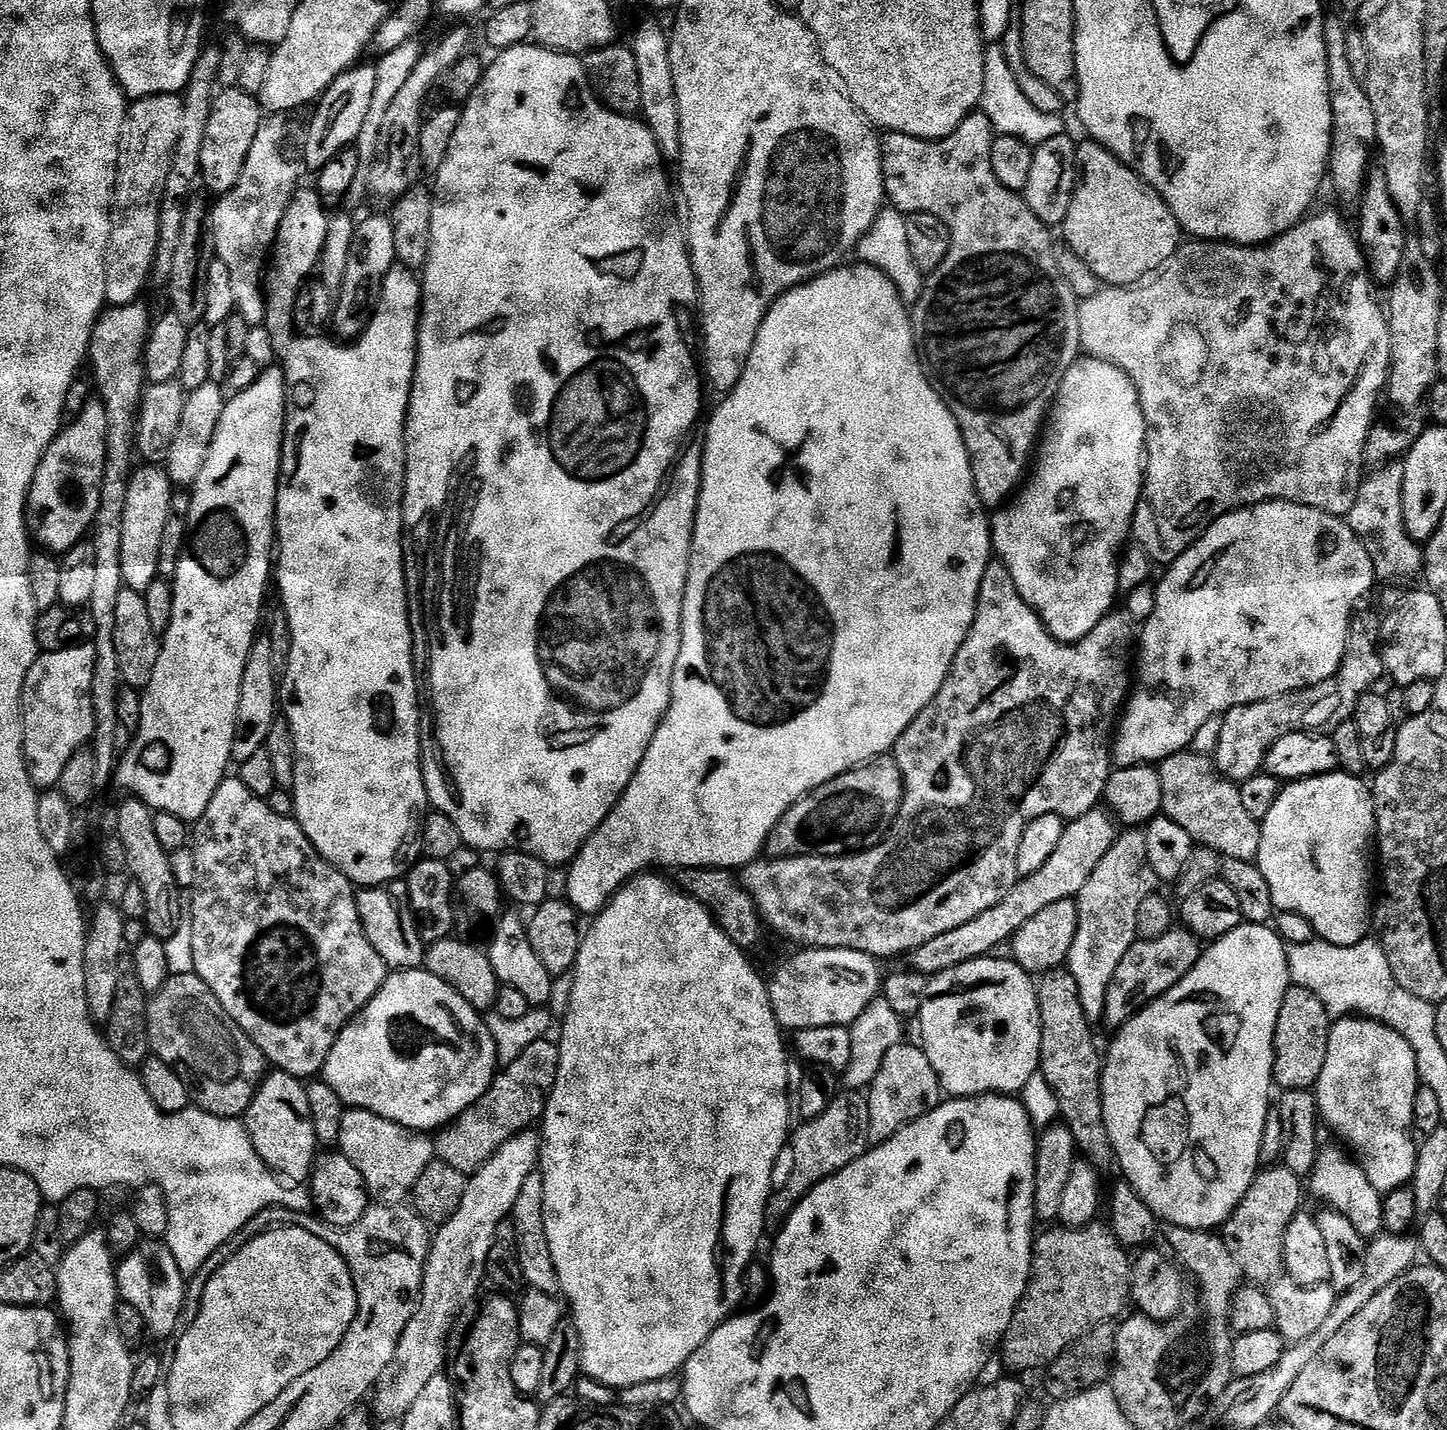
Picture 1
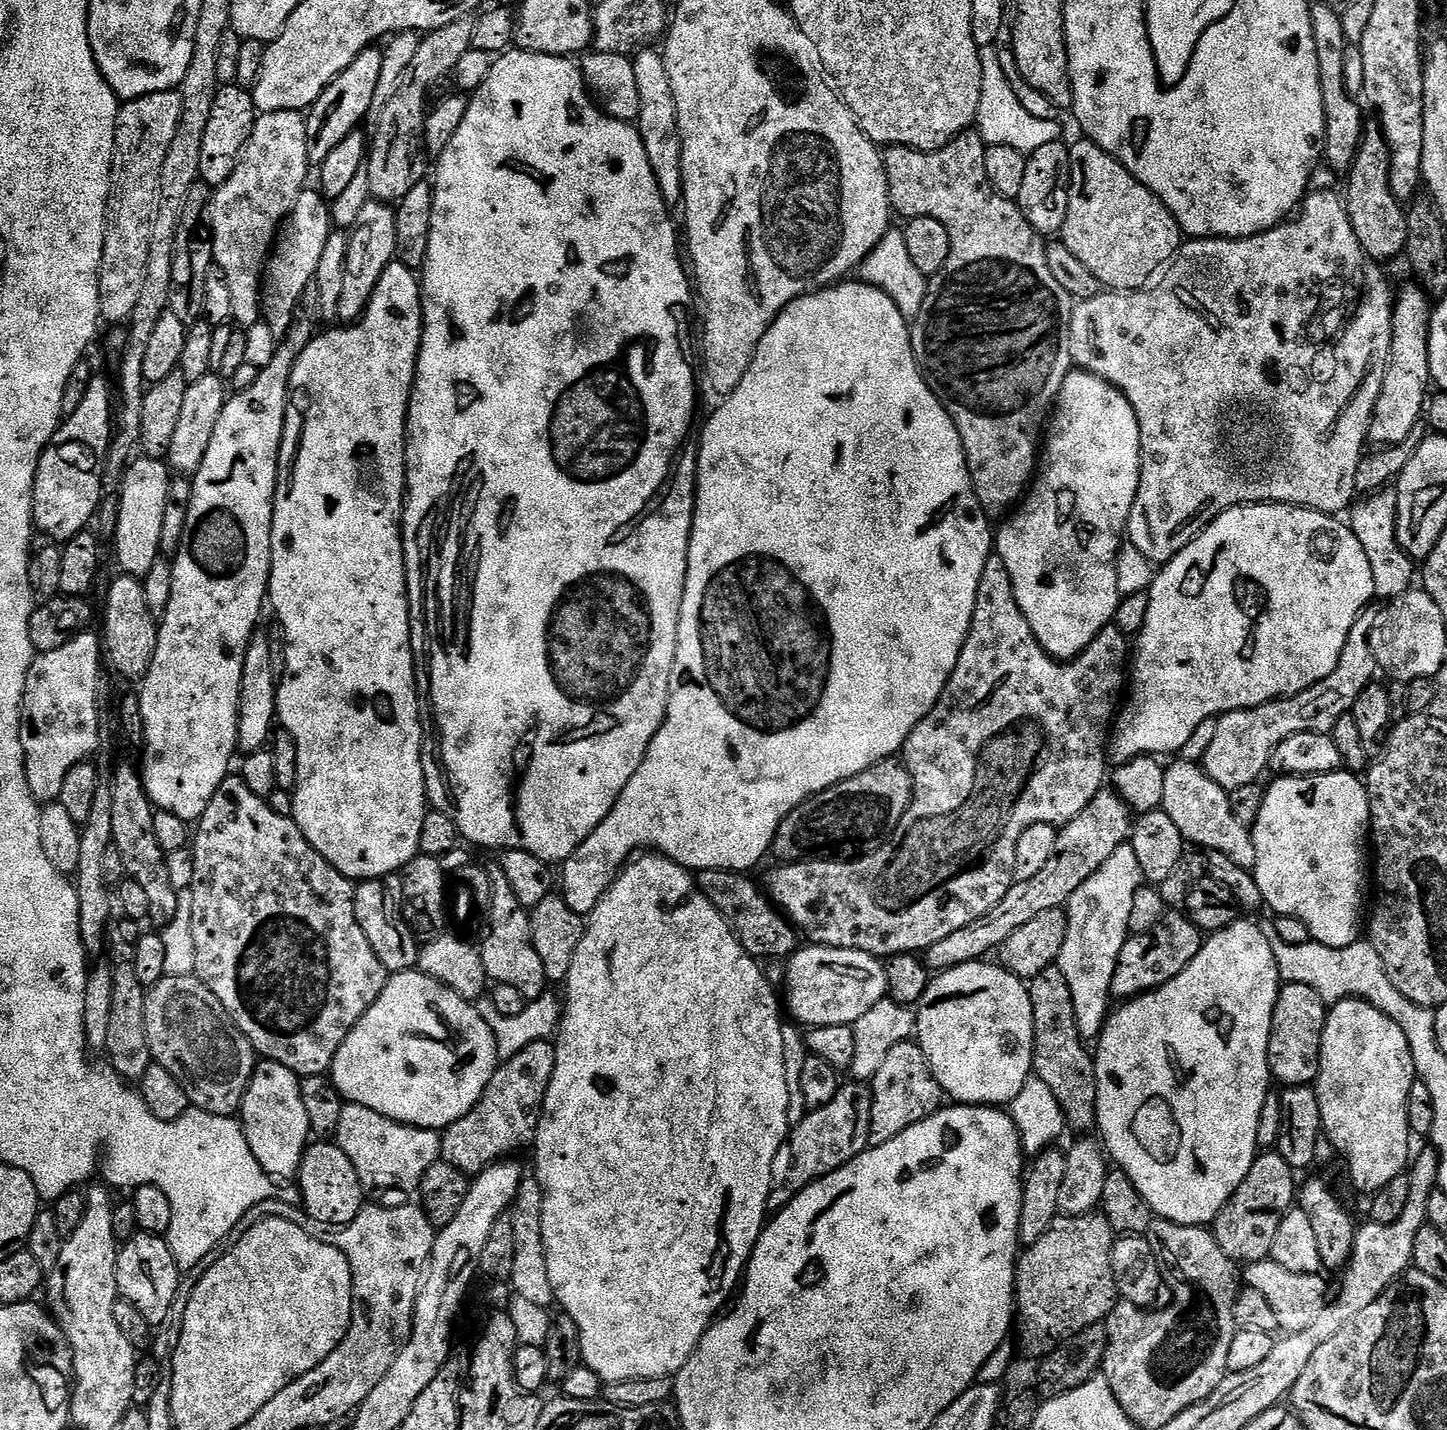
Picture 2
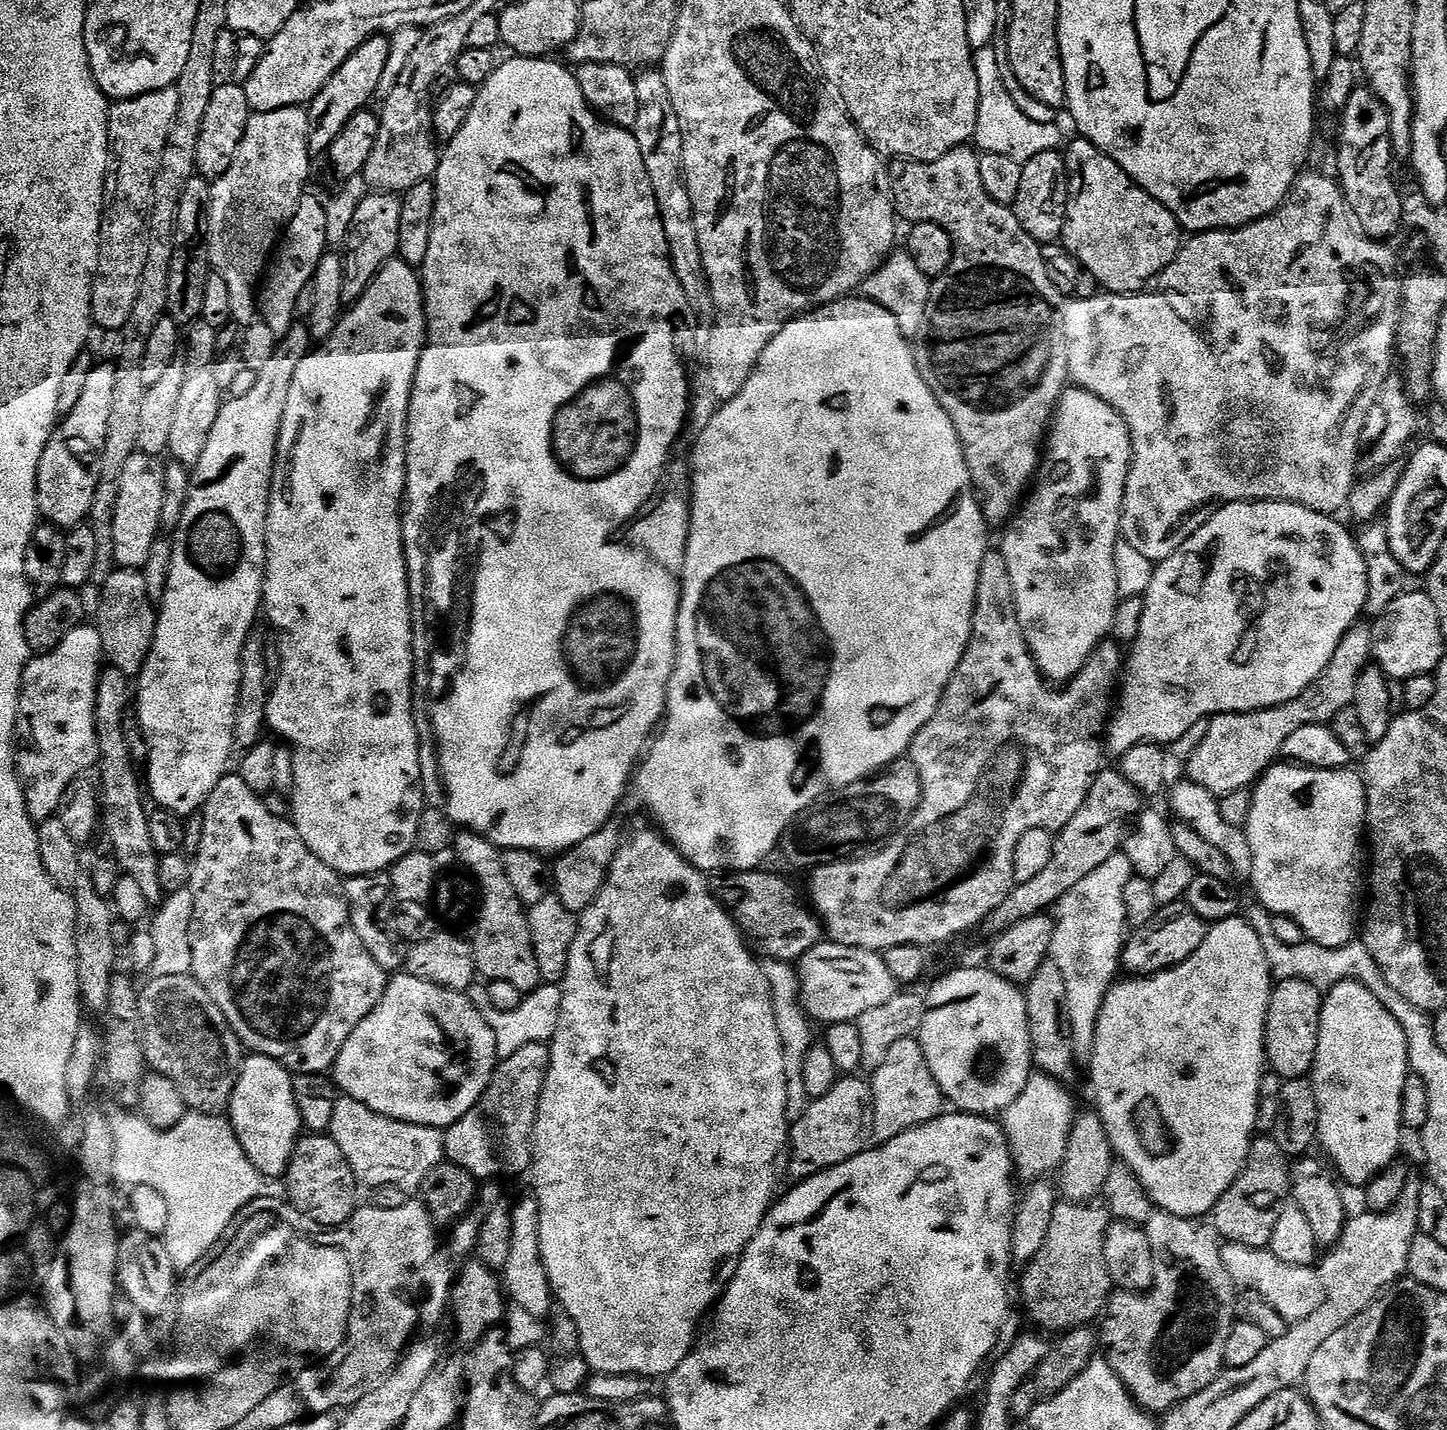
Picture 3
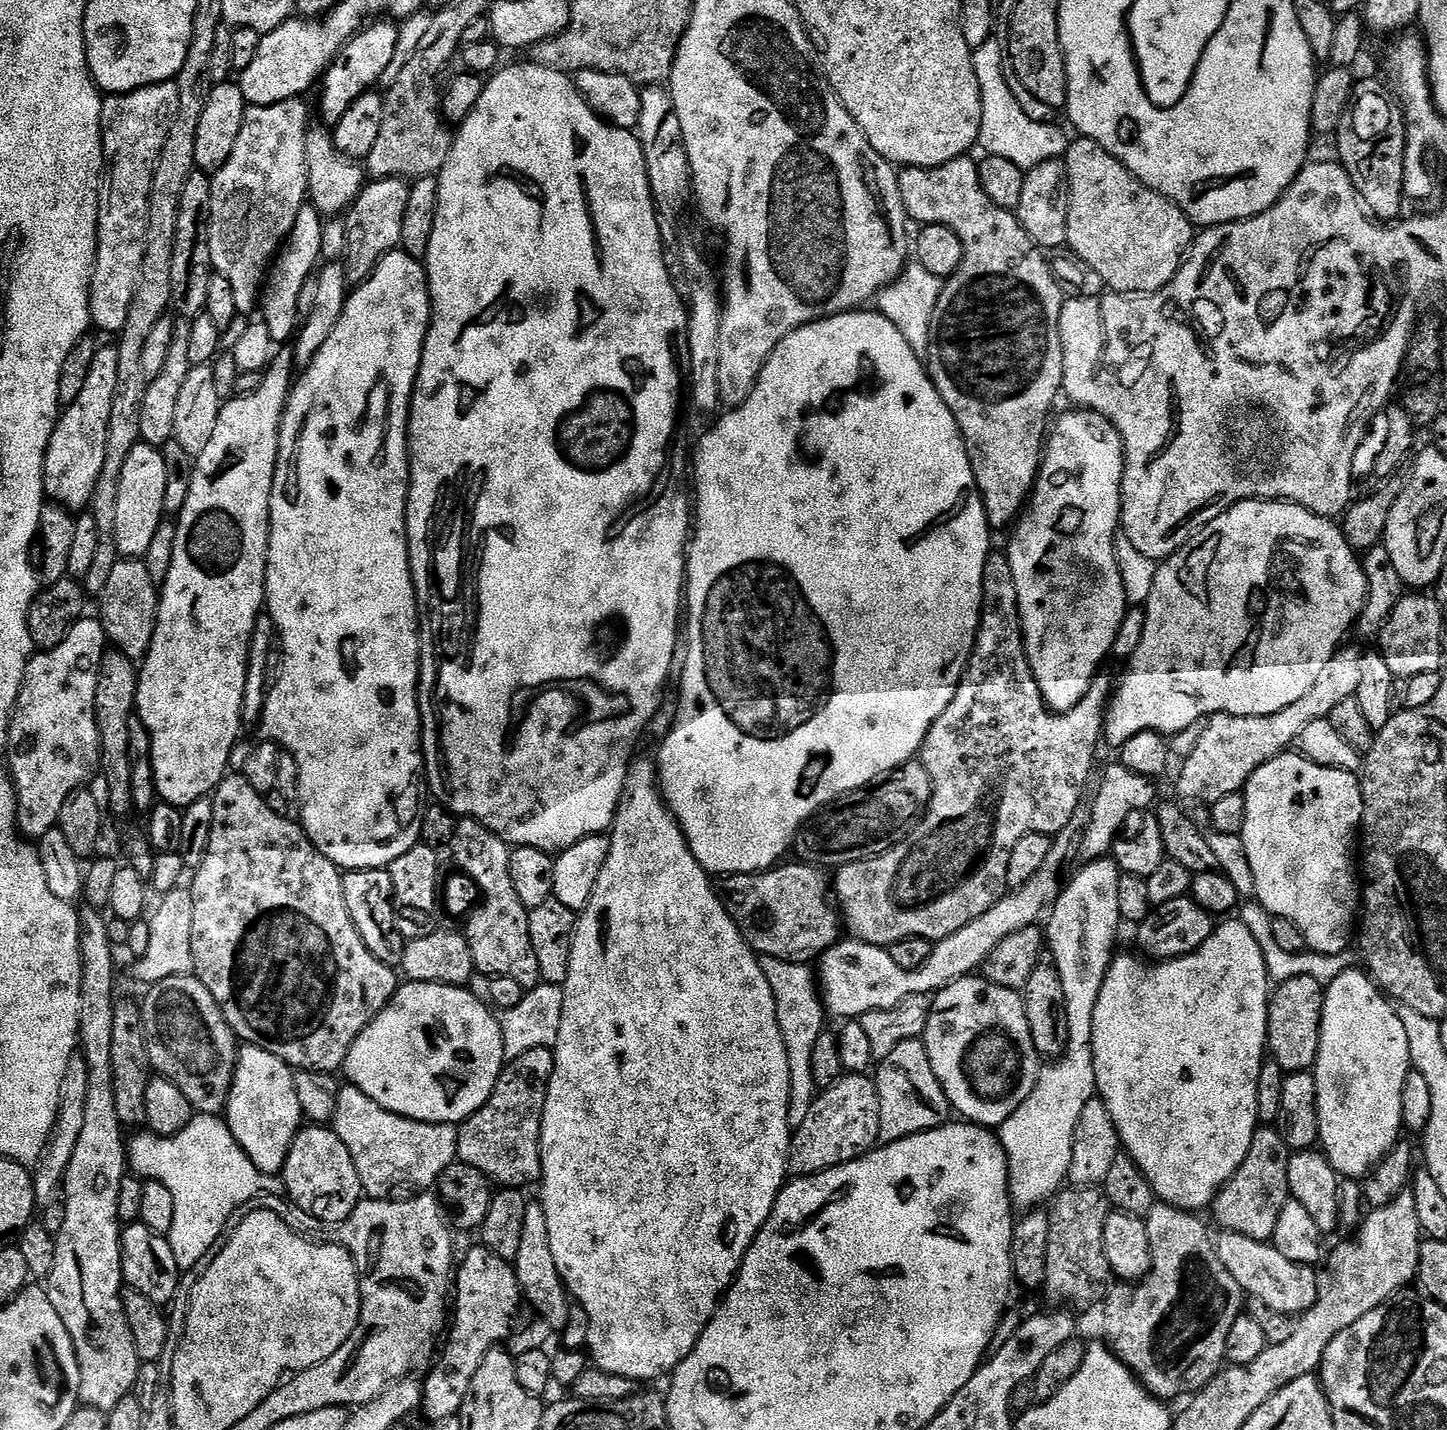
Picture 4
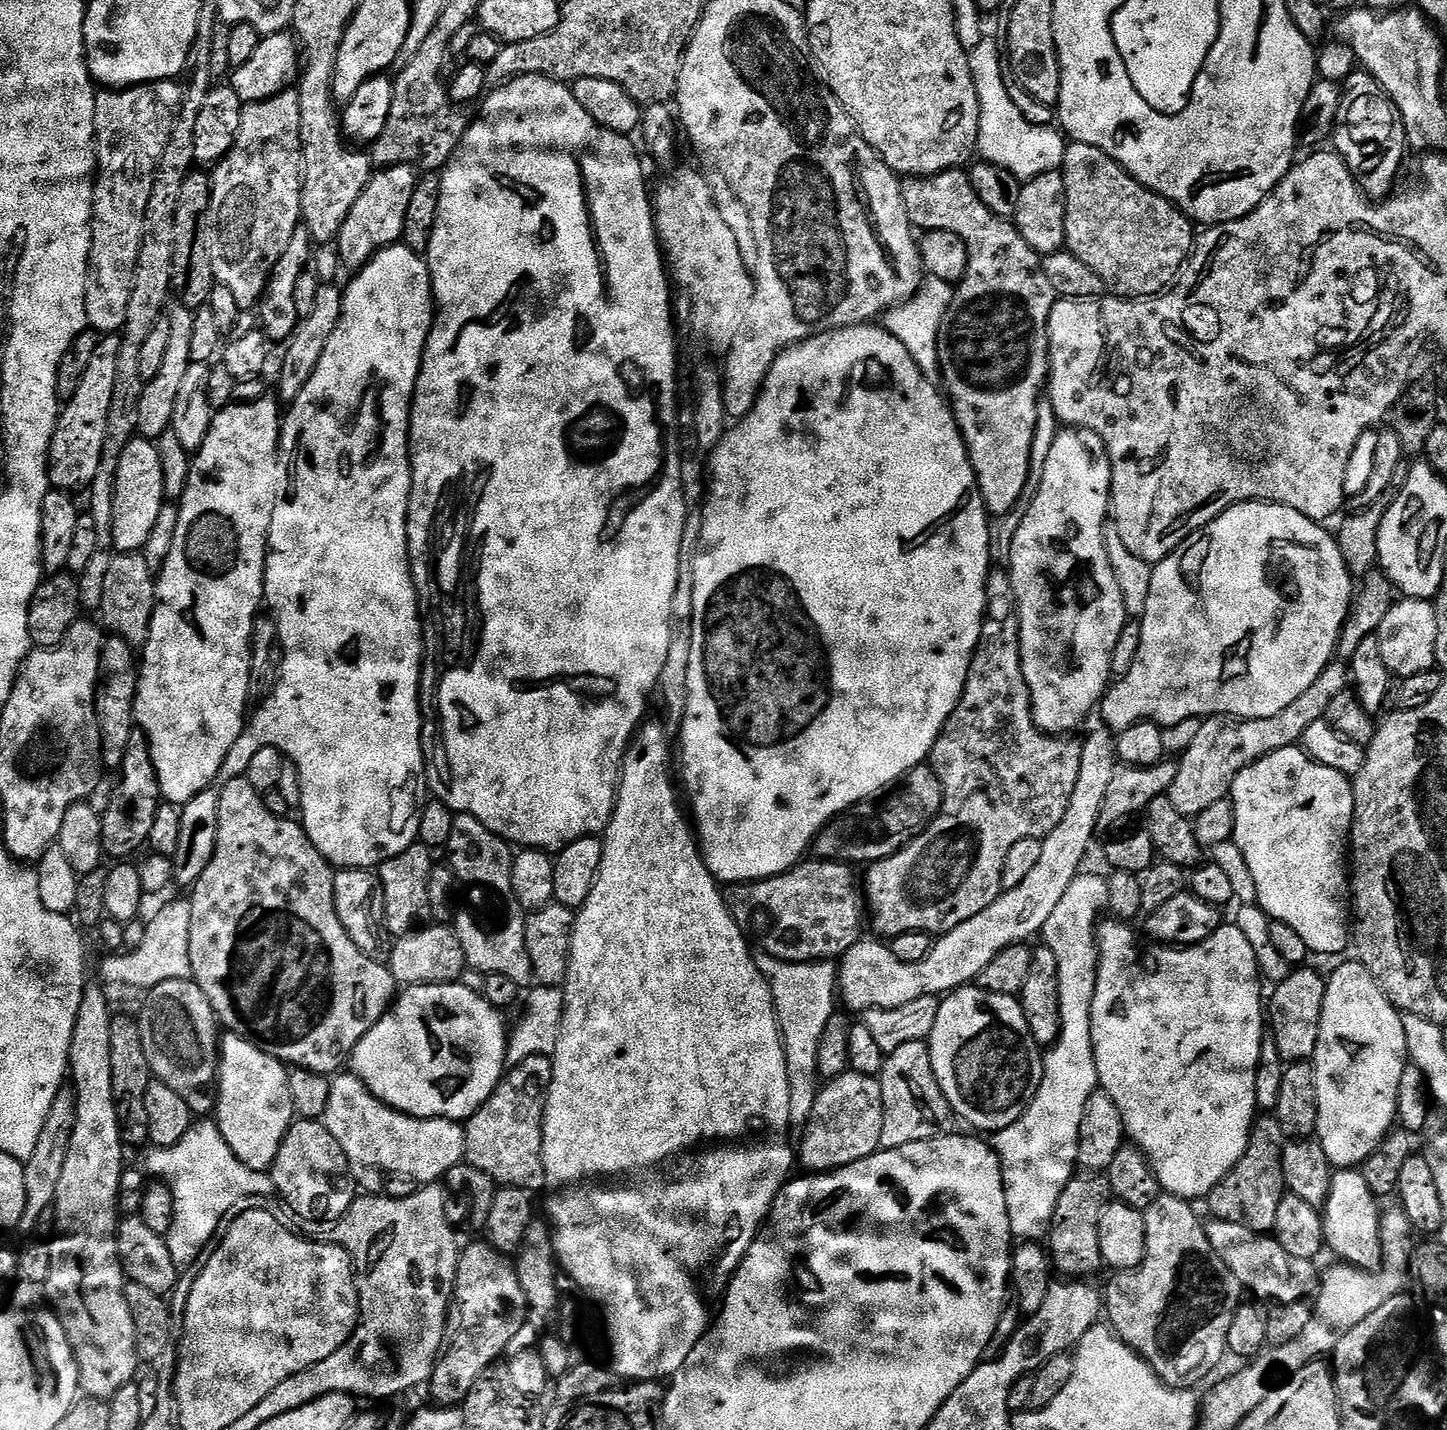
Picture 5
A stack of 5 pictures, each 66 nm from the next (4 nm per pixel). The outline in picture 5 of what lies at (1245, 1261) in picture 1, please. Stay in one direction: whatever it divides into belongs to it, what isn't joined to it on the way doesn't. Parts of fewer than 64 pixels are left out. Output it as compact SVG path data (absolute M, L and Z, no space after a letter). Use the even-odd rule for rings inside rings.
M1261 1115L1253 1123L1246 1154L1242 1154L1238 1166L1234 1166L1234 1170L1230 1170L1230 1174L1226 1174L1226 1178L1222 1178L1222 1182L1218 1182L1218 1186L1214 1186L1206 1198L1206 1205L1215 1219L1234 1222L1261 1234L1271 1233L1275 1229L1278 1206L1286 1194L1282 1174L1282 1150L1285 1143L1284 1131L1275 1115Z

